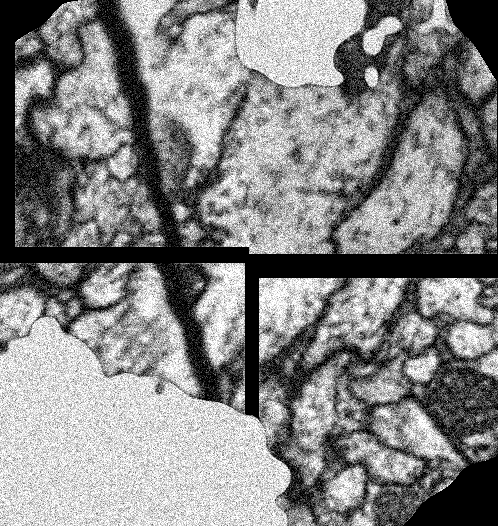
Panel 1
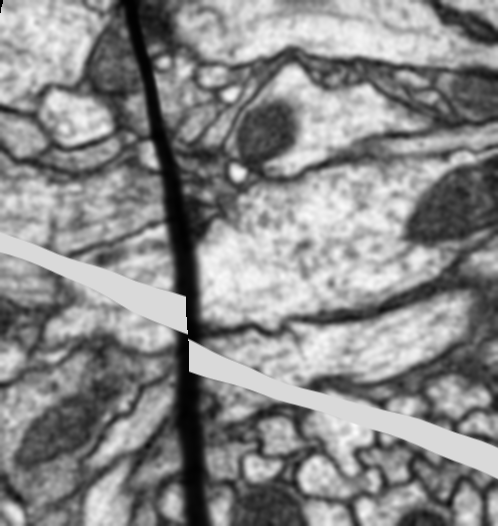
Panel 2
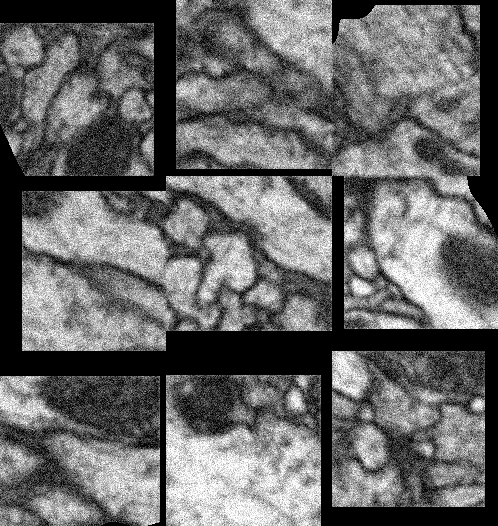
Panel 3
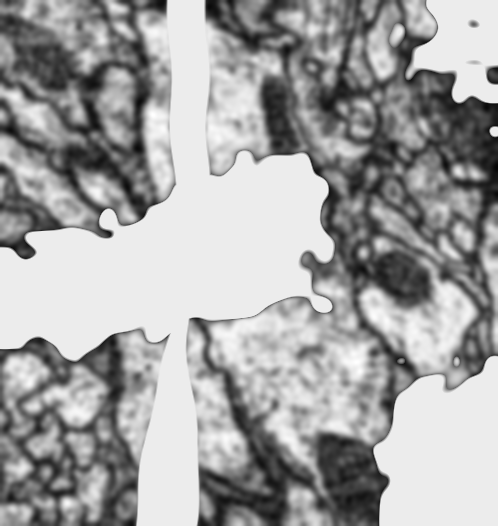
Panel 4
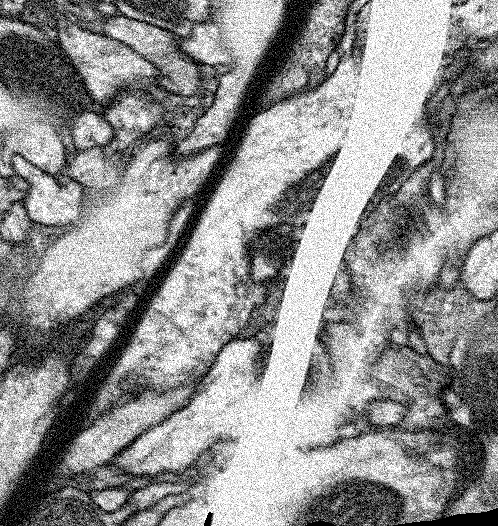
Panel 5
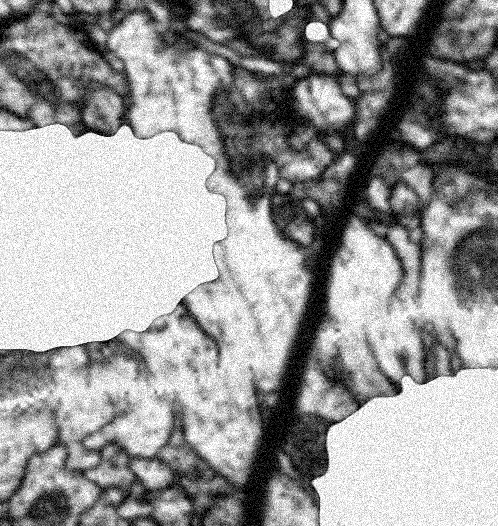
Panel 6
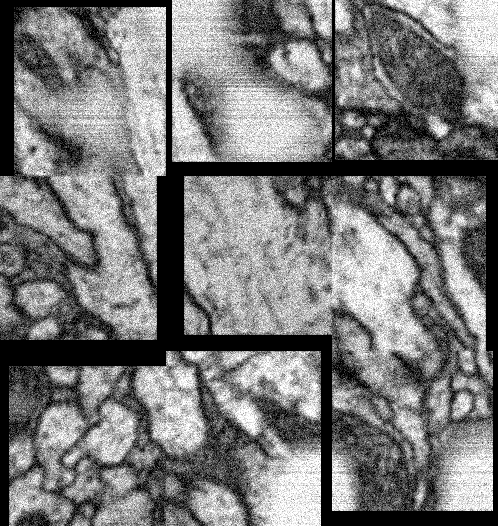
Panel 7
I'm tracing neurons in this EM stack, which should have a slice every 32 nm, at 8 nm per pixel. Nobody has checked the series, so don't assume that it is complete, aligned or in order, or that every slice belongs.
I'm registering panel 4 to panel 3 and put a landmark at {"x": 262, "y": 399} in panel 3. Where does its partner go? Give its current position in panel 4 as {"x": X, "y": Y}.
{"x": 339, "y": 225}

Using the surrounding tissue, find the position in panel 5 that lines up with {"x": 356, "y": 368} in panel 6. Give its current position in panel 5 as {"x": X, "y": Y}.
{"x": 143, "y": 404}

